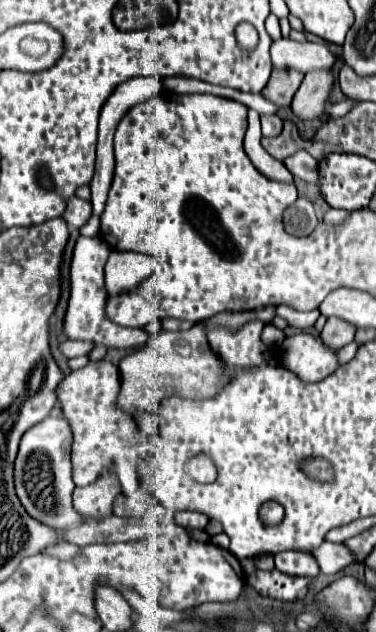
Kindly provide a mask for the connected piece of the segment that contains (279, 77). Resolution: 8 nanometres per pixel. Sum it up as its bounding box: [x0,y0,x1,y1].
[262,71,302,107]

